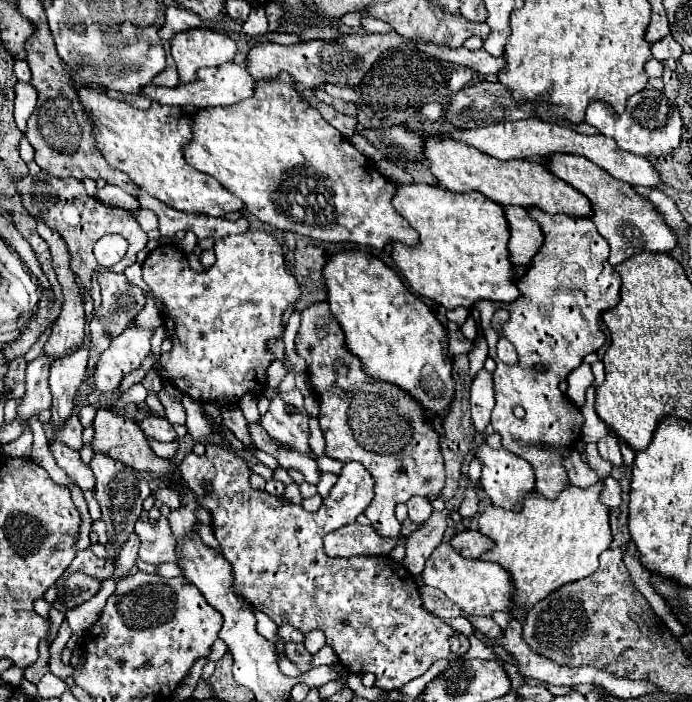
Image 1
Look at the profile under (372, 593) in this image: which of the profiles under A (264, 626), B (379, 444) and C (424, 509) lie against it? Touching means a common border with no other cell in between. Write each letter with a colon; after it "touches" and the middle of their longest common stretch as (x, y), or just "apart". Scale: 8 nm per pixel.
A: touches (267, 616)
B: touches (370, 476)
C: apart

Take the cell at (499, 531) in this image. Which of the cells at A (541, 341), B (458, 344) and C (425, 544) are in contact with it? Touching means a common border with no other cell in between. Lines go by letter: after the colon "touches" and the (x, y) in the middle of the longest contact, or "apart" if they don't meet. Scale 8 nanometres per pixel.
A: touches (550, 498)
B: apart
C: apart

